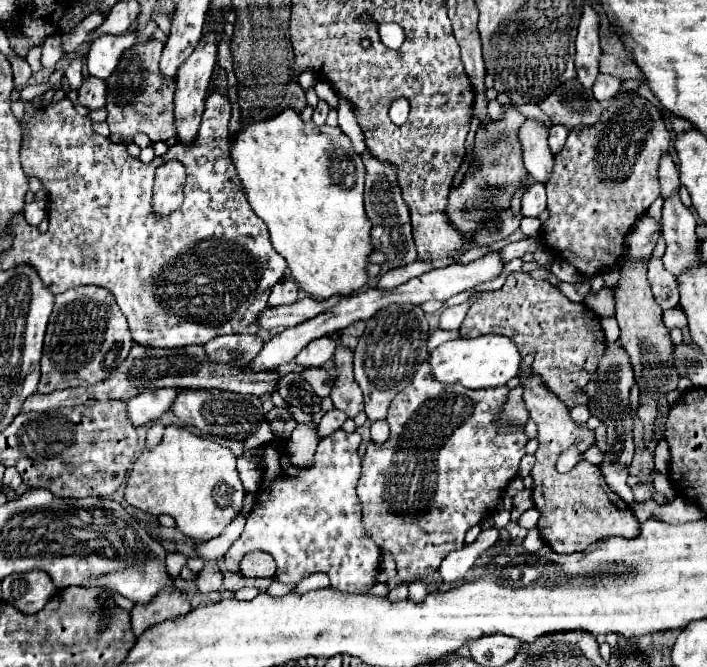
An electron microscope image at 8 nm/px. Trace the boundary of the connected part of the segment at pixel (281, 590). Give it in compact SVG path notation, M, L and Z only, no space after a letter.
M274 580L266 592L269 595L278 597L291 592L296 586L297 585L294 583L284 584L279 582L278 580Z

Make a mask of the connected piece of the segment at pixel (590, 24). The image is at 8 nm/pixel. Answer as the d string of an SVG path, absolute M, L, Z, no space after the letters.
M586 1L576 35L576 71L580 83L586 89L590 89L596 81L598 59L602 55L600 41L598 41L598 27L600 27L600 17L594 11L594 7Z

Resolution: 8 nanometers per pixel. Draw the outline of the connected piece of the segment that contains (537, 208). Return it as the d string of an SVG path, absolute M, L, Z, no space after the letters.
M532 181L528 191L522 197L522 215L524 217L538 217L546 209L546 189L544 183Z

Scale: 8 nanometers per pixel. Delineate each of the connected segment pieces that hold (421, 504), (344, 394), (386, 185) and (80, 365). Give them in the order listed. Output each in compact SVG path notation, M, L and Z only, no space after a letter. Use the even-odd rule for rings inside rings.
M424 361L410 385L394 397L386 417L392 437L384 445L368 445L362 461L358 497L364 507L362 515L368 535L382 551L394 555L402 581L432 575L452 549L464 545L466 531L482 523L496 509L504 487L518 475L518 463L526 455L524 447L528 437L524 435L522 425L500 425L500 409L506 403L508 393L508 387L464 389L462 385L440 385L432 377L428 361ZM418 431L420 439L414 441L414 433Z
M340 333L330 335L330 337L336 339L336 343L338 343L336 353L334 353L338 379L332 389L330 399L334 401L336 409L344 411L348 417L356 417L358 413L364 411L364 399L362 399L362 391L356 385L354 375L352 375L352 351L348 351L340 345Z
M370 153L362 155L364 167L366 167L366 191L364 191L364 203L366 203L366 215L372 221L372 245L374 249L388 253L388 263L392 265L408 265L418 259L416 245L412 239L412 227L410 227L410 213L402 199L398 181L396 181L396 169L392 165L382 163Z
M78 287L56 295L54 311L48 321L42 353L42 379L38 393L46 395L52 391L94 385L110 377L120 367L132 347L126 317L120 313L112 293L104 287Z

